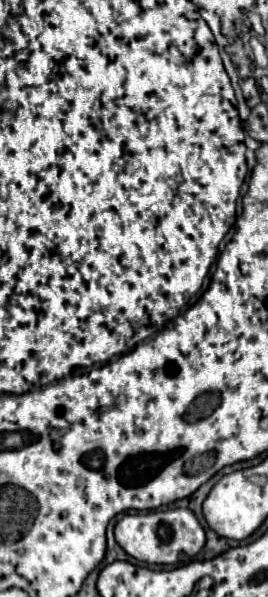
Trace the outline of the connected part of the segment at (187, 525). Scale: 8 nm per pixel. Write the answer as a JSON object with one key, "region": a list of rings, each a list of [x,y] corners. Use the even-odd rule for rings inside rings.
{"region":[[[168,509],[168,511],[124,515],[116,523],[114,535],[116,535],[118,545],[130,557],[144,563],[158,563],[158,565],[176,565],[182,559],[194,557],[206,543],[204,529],[190,509]]]}

